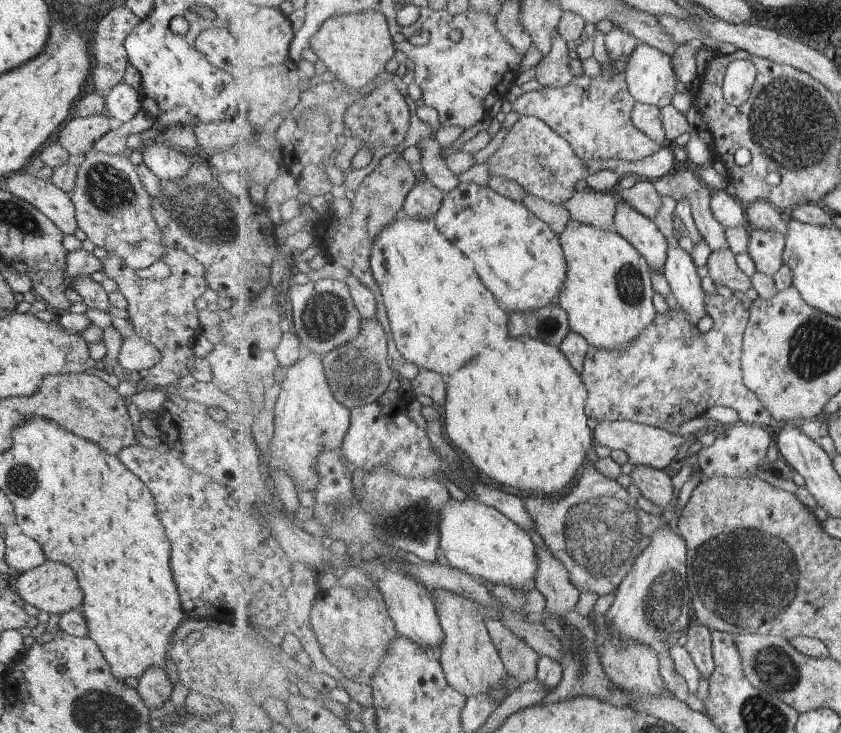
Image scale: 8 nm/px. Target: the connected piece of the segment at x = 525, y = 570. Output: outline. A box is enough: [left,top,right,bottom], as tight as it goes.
[440,498,540,591]

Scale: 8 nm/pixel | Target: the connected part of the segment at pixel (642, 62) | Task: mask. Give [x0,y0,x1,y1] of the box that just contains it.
[625,42,678,109]

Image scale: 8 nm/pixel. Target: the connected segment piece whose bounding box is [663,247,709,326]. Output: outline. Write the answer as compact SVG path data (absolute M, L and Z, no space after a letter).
M669 248L663 275L678 305L687 313L691 324L697 326L697 322L709 312L706 308L707 294L701 288L699 268L691 254L683 248Z

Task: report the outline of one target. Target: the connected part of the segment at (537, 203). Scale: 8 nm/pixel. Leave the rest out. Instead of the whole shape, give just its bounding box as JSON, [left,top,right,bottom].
[523,193,572,236]

